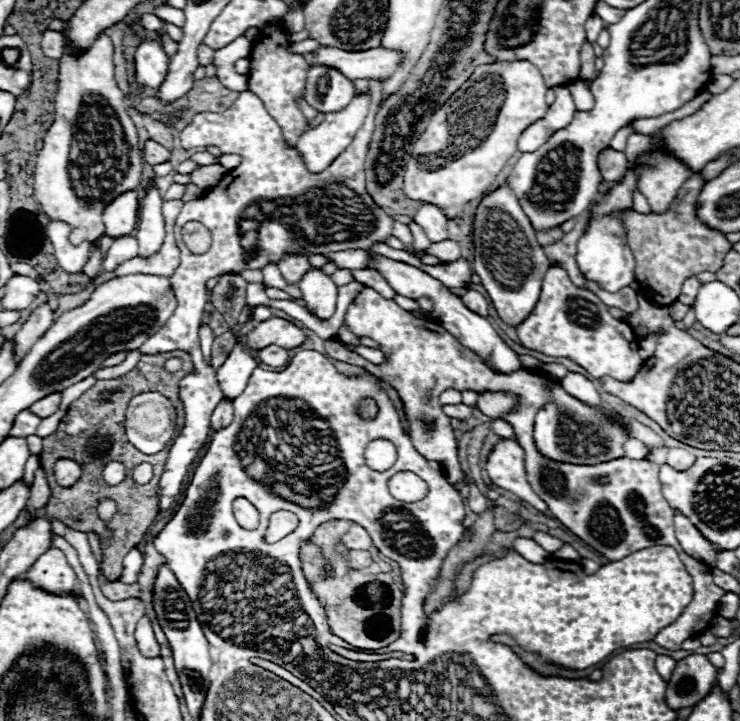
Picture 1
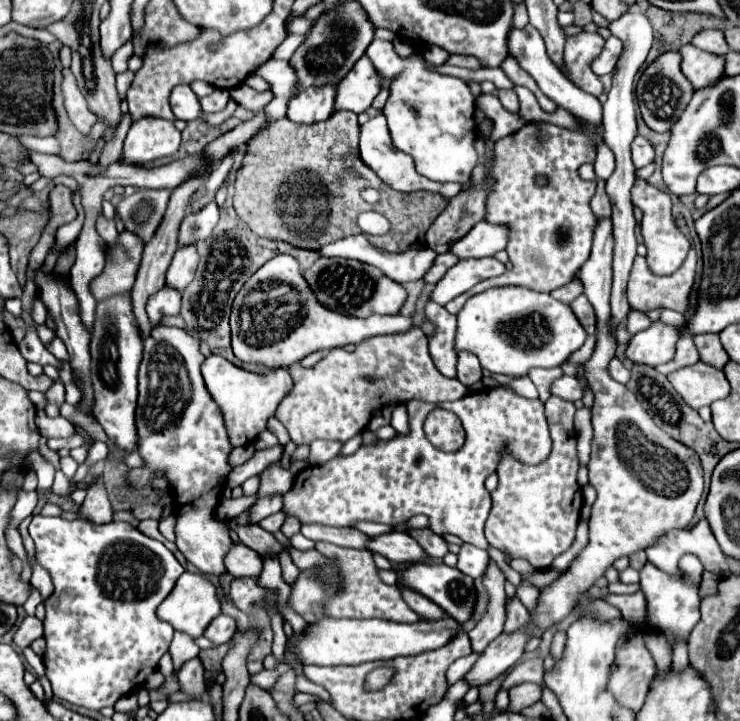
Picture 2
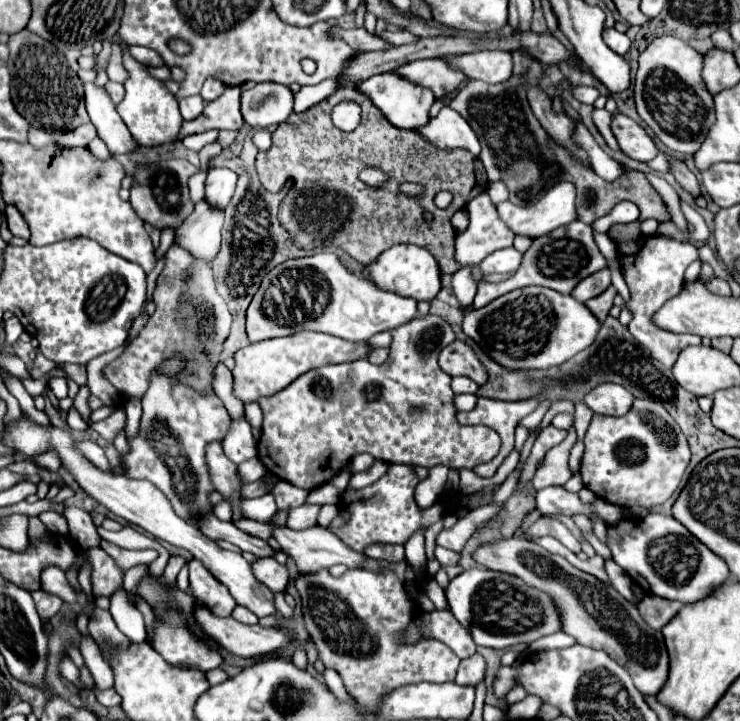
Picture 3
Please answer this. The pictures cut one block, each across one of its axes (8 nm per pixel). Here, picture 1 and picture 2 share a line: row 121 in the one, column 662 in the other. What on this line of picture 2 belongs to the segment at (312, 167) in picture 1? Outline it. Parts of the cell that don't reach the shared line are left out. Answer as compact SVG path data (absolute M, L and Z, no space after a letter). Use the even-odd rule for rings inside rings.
M652 322L648 330L638 332L626 350L626 358L634 364L644 366L660 366L662 362L672 360L674 356L674 344L678 342L678 330L676 326Z

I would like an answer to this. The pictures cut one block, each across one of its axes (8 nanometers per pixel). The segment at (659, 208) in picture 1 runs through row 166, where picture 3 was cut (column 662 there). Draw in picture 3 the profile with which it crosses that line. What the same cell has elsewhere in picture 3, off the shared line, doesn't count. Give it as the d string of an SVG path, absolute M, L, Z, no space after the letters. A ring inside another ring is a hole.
M522 538L494 540L490 544L478 546L472 554L474 562L486 566L488 570L508 572L522 578L528 586L544 590L554 598L562 618L562 630L578 640L582 646L604 650L612 660L628 670L636 688L642 694L658 694L668 680L670 660L664 646L662 632L652 630L638 614L636 606L622 598L612 586L602 584L594 576L574 568L566 558L546 552L542 546Z

